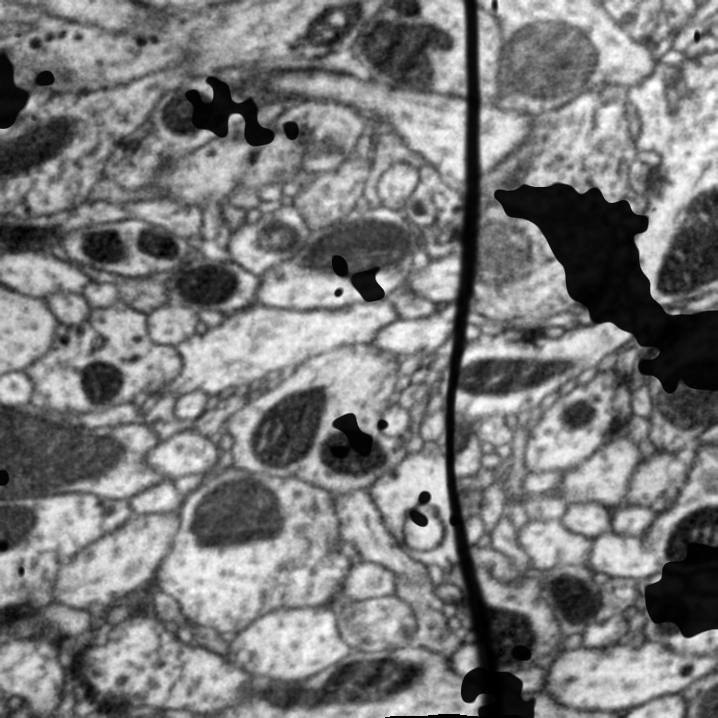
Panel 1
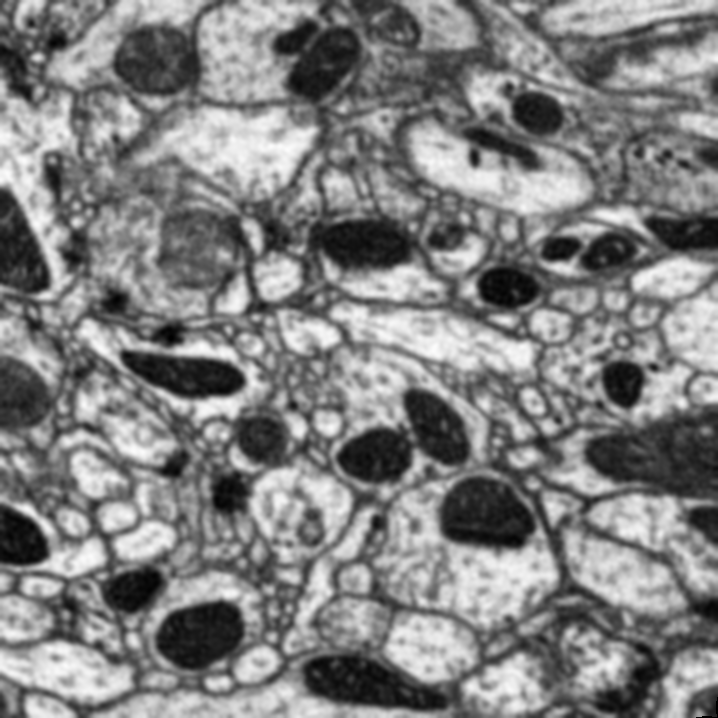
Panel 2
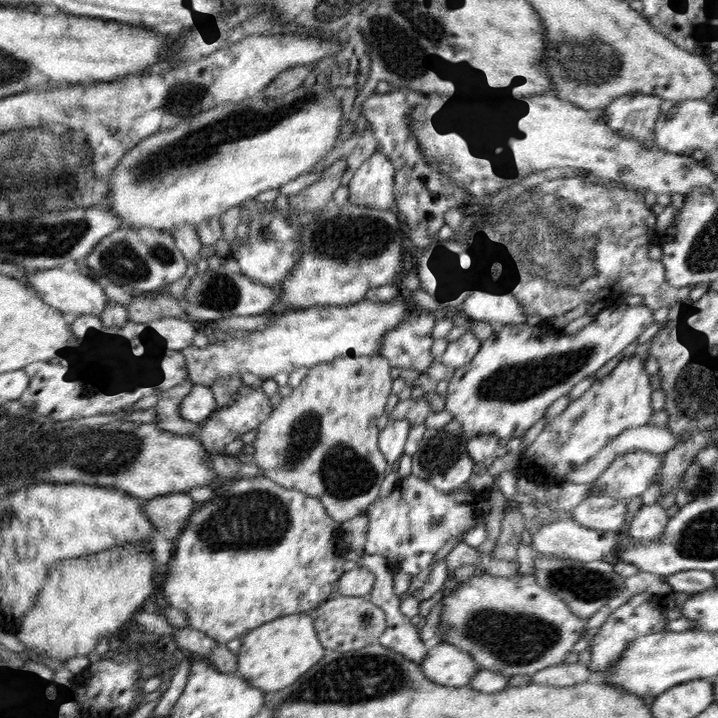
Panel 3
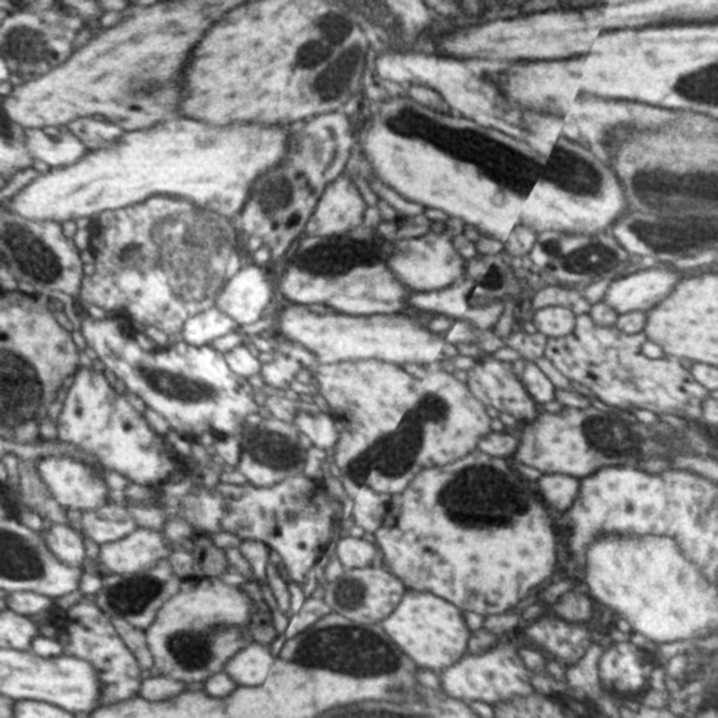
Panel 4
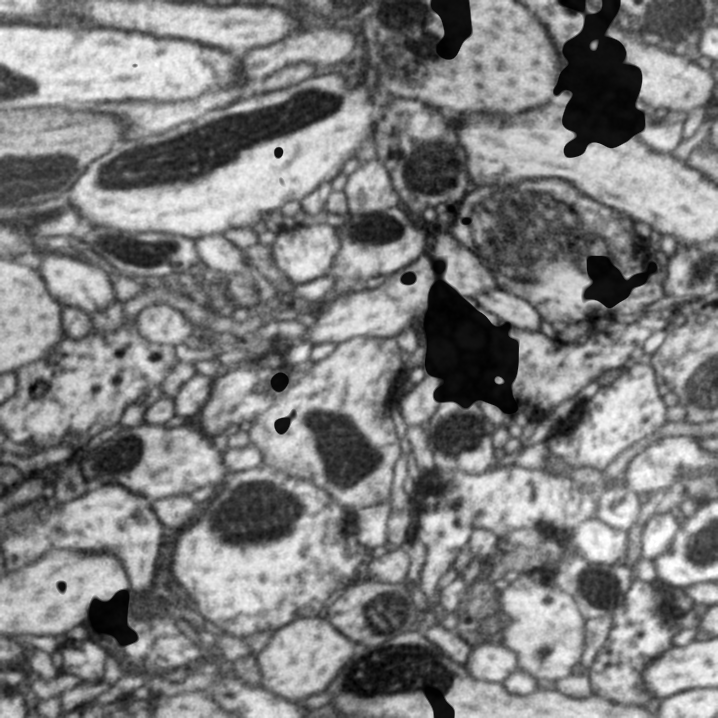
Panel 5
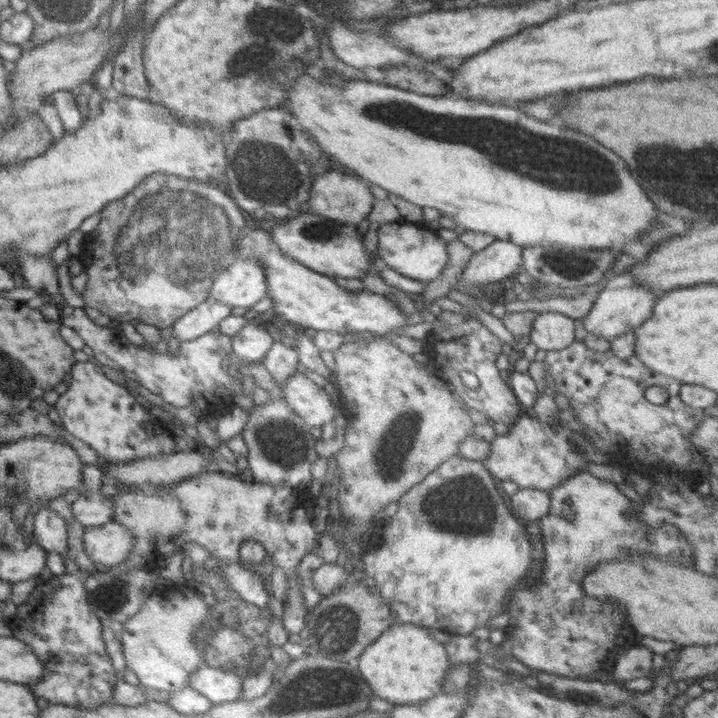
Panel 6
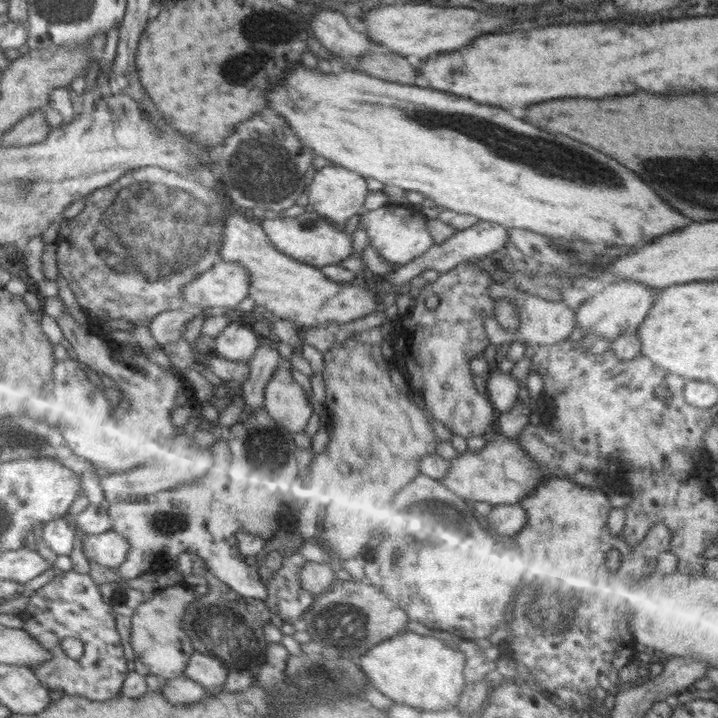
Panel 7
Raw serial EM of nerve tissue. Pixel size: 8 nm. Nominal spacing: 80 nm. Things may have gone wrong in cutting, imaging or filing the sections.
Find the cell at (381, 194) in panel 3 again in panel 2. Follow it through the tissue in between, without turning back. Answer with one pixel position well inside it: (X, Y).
(340, 192)

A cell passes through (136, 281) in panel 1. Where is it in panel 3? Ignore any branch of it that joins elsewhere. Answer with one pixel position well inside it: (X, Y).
(142, 310)

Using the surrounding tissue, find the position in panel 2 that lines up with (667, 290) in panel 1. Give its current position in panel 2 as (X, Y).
(41, 290)

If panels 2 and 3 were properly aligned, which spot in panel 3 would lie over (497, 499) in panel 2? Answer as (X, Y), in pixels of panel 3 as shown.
(234, 508)

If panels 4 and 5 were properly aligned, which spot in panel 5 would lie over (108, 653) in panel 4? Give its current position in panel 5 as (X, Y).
(618, 646)

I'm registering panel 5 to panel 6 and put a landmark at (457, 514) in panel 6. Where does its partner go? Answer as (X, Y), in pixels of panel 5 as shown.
(268, 521)

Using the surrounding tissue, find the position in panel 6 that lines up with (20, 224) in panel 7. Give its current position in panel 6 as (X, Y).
(39, 241)

